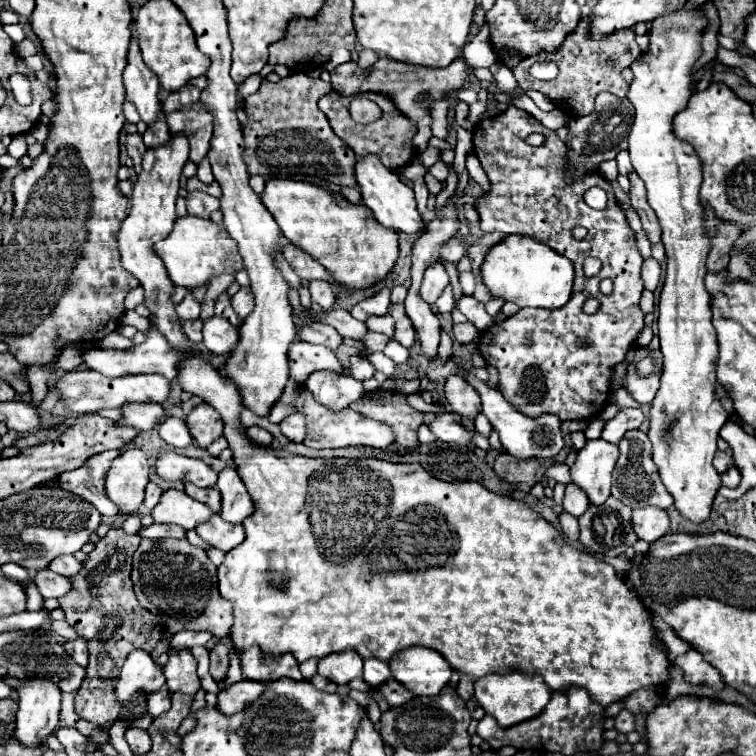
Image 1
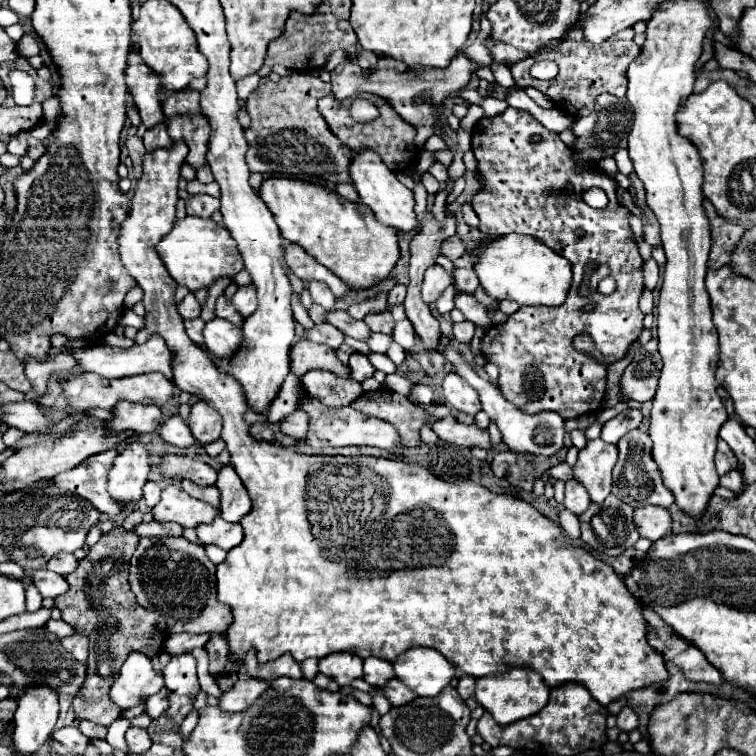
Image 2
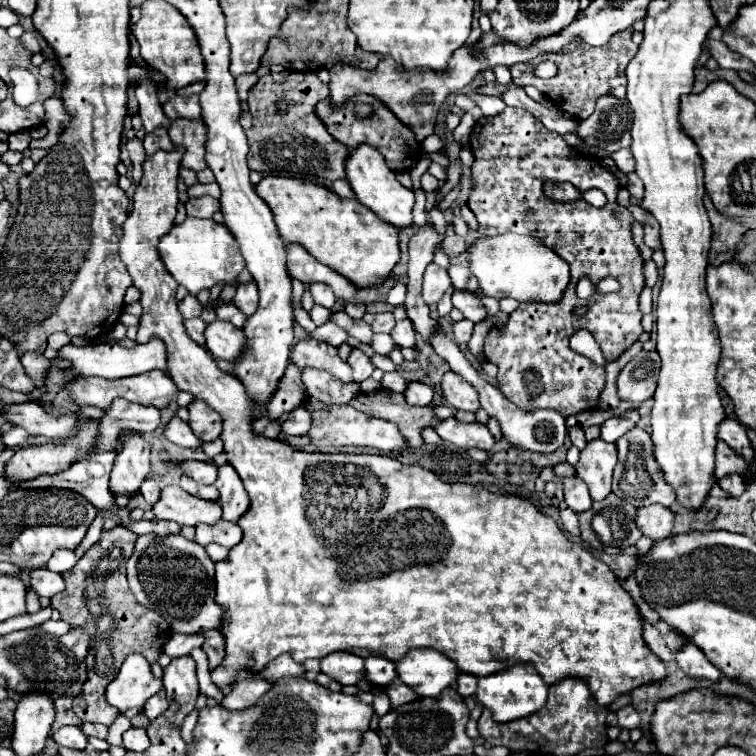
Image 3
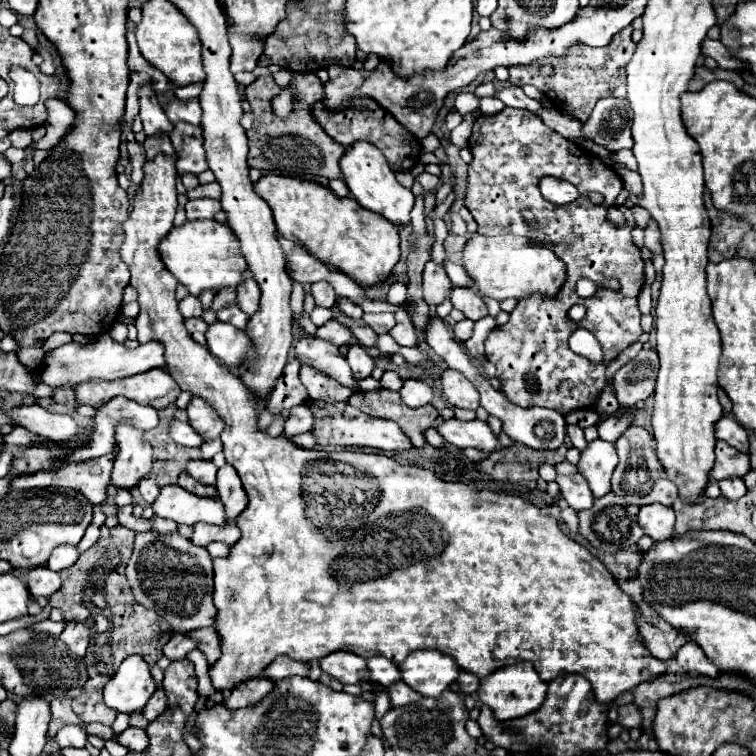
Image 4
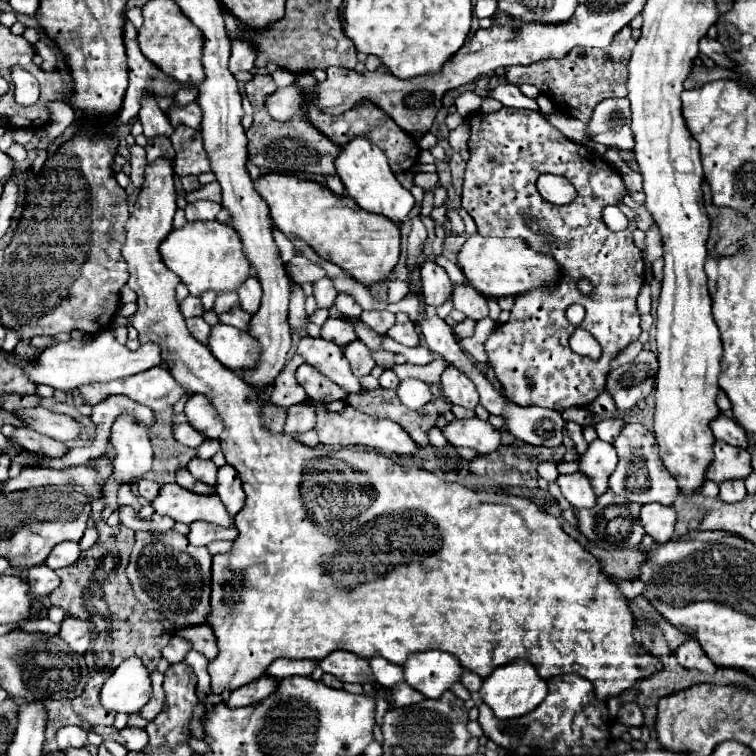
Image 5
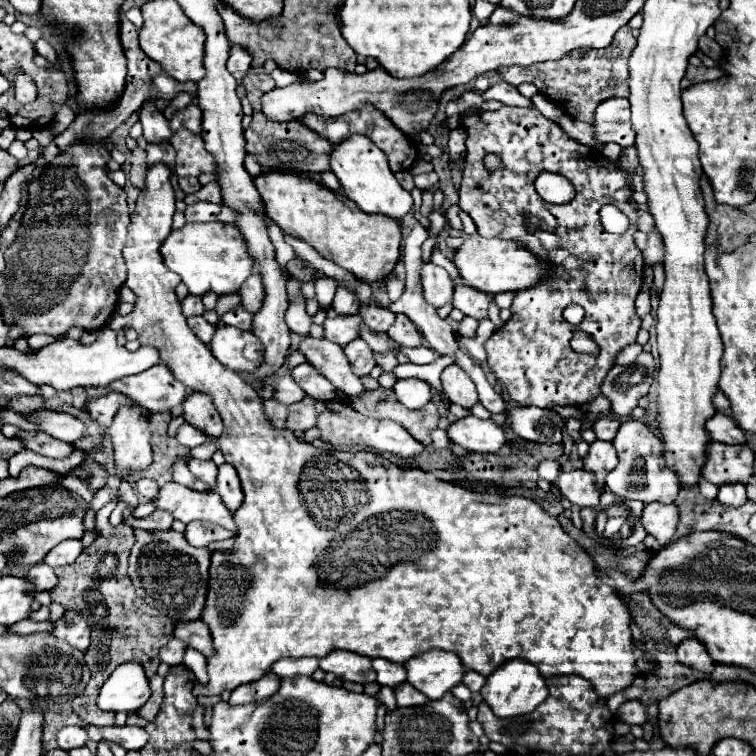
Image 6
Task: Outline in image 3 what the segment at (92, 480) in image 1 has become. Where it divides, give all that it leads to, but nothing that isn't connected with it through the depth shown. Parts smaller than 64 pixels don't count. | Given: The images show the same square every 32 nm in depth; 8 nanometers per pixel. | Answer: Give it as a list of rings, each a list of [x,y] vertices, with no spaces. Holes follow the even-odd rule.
[[[115,450],[90,456],[72,464],[72,468],[58,472],[56,476],[38,476],[38,480],[28,480],[24,488],[68,488],[88,498],[100,510],[110,510],[114,506],[116,514],[118,506],[114,504],[108,490],[108,476],[115,457]]]

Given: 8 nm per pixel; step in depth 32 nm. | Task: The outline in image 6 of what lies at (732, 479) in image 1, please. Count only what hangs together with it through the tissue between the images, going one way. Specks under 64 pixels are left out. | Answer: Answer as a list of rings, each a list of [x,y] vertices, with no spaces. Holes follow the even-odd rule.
[[[724,484],[724,486],[720,486],[716,500],[720,504],[732,506],[732,508],[746,504],[746,486],[744,484]]]

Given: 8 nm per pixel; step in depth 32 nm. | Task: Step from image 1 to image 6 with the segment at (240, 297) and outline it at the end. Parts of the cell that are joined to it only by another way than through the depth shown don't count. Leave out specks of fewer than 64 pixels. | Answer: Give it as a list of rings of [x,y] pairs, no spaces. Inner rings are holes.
[[[258,274],[248,276],[248,280],[242,284],[240,288],[240,296],[242,296],[242,306],[256,314],[262,308],[264,302],[264,286],[262,286],[262,278]]]

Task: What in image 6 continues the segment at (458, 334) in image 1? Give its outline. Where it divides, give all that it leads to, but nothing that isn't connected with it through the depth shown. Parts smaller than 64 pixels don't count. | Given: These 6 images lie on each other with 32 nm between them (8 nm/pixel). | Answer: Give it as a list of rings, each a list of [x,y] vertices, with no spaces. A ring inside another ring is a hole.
[[[464,318],[458,326],[460,336],[468,336],[468,338],[474,338],[476,330],[478,330],[478,320],[472,320],[472,318]]]

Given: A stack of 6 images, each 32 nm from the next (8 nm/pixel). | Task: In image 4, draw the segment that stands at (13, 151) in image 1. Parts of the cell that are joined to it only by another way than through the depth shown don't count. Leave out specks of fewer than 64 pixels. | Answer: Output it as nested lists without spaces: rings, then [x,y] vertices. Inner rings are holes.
[[[31,129],[14,130],[9,135],[13,147],[26,149],[32,143]]]

